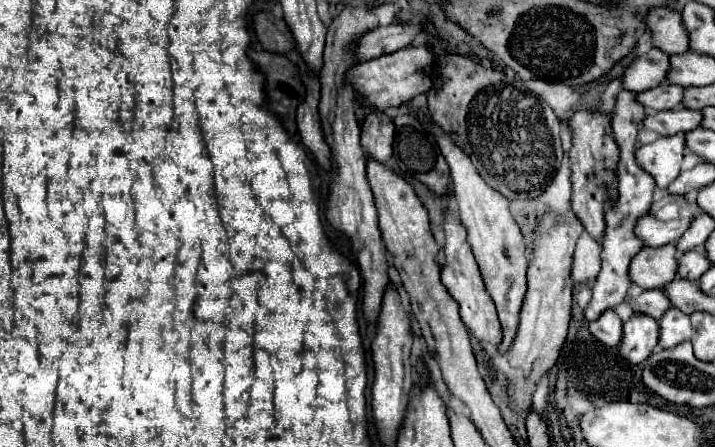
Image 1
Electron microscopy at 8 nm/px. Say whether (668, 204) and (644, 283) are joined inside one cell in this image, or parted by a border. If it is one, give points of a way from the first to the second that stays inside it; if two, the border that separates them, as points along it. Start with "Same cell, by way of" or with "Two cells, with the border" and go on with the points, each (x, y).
Two cells, with the border (644, 248), (663, 247), (663, 245), (668, 245), (669, 243), (675, 244)

